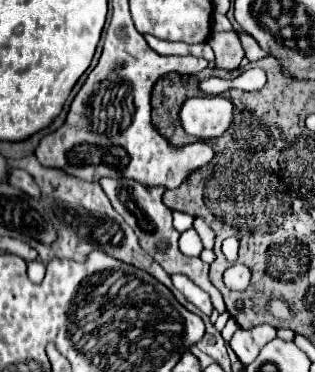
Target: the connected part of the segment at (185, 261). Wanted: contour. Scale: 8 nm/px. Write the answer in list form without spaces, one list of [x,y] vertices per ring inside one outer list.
[[[103,177],[101,187],[105,191],[105,195],[109,197],[111,205],[115,207],[115,211],[125,219],[125,223],[137,233],[139,245],[171,275],[171,273],[183,273],[187,275],[195,285],[199,285],[203,291],[207,291],[211,295],[211,303],[213,307],[223,313],[225,311],[225,303],[221,293],[215,289],[215,285],[209,281],[209,265],[203,263],[201,259],[195,257],[185,257],[179,247],[177,247],[177,239],[179,239],[179,231],[175,231],[173,223],[171,223],[171,209],[165,207],[161,203],[161,197],[165,193],[165,189],[161,189],[161,185],[155,185],[153,189],[149,189],[147,185],[141,185],[139,181],[133,179],[125,179],[125,177],[117,177],[117,179],[109,179]]]

